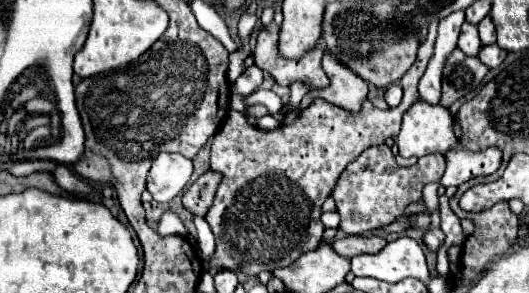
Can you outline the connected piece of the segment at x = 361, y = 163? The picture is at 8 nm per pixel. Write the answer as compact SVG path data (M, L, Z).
M371 146L367 152L363 152L357 160L353 160L343 174L337 180L337 186L333 188L331 196L337 202L337 212L341 216L341 224L339 228L345 234L367 234L367 232L375 232L387 224L391 224L395 218L399 218L403 214L403 210L411 204L421 200L421 190L427 182L439 182L441 176L445 172L445 156L443 154L427 154L423 158L419 158L419 162L411 168L401 168L397 166L391 148L389 146Z

